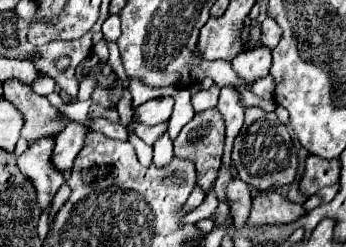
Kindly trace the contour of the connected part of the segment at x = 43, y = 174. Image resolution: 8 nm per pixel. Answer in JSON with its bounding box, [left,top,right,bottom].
[18,137,64,211]

